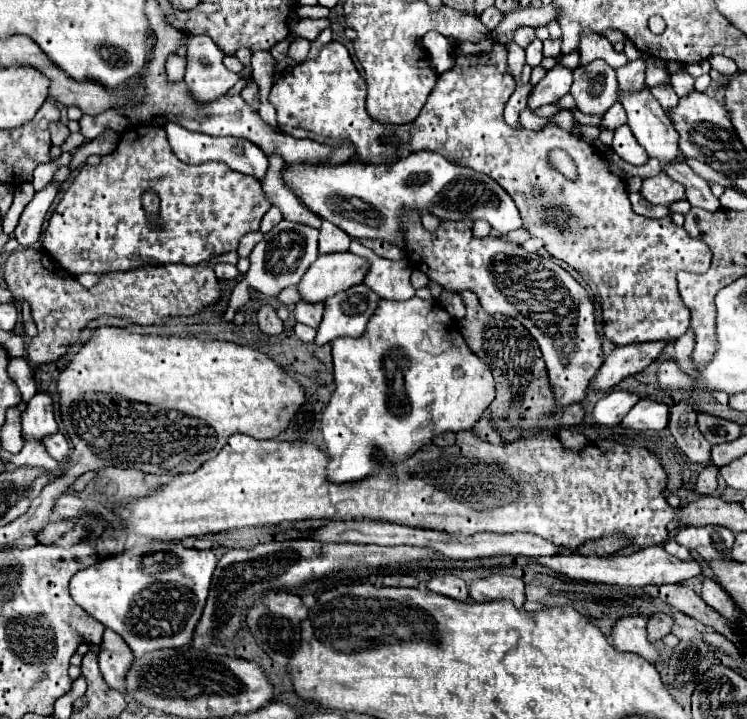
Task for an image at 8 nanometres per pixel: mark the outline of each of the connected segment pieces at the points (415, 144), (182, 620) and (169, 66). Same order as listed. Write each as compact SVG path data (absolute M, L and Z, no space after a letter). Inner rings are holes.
M484 39L476 45L458 43L458 47L454 49L454 67L438 77L438 83L434 85L434 91L430 93L430 99L426 101L418 119L406 125L380 125L366 113L366 81L354 67L348 49L342 43L330 41L316 59L296 65L292 73L286 73L278 83L274 83L268 101L276 107L280 131L298 139L314 139L318 143L334 147L342 143L352 143L356 147L354 159L358 161L388 163L406 157L412 151L428 149L444 155L448 161L492 177L514 199L524 219L524 227L530 231L530 235L542 239L546 243L546 251L552 257L568 263L584 277L584 281L592 289L592 295L600 303L604 323L602 331L614 345L664 341L678 339L680 335L684 335L690 327L690 311L678 293L676 273L706 273L712 259L708 245L698 239L692 239L684 231L684 227L674 225L670 215L664 219L646 219L636 215L630 207L624 181L608 171L596 149L586 141L552 123L544 131L508 127L502 113L510 97L510 85L516 83L514 77L508 73L506 45L494 39ZM554 147L568 151L568 155L576 161L578 181L568 181L564 175L548 167L546 155Z
M160 543L156 551L118 553L78 571L70 581L72 599L104 627L116 631L134 655L190 645L190 635L202 617L210 579L216 569L212 551L186 549L180 543Z
M170 55L166 61L166 71L168 71L168 79L170 81L180 81L184 79L184 71L186 71L186 59L178 57L178 55Z

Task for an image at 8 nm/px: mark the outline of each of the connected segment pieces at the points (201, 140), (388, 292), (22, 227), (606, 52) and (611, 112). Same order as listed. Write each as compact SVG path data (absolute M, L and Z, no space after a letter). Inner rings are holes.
M168 123L166 127L166 135L168 135L168 143L174 151L174 155L188 165L200 165L200 163L208 163L208 161L222 161L226 163L232 171L238 171L242 175L252 175L256 179L264 179L270 163L266 153L254 143L250 143L248 139L228 139L228 137L210 137L203 133L192 133L188 129L184 129L178 123Z
M358 239L352 241L350 251L370 261L370 271L364 279L364 285L368 285L378 297L382 299L394 299L404 301L414 297L414 287L410 285L410 273L412 267L406 259L402 261L388 261L378 255L374 255L368 247L364 247Z
M50 183L46 189L36 193L34 199L26 205L26 209L24 209L22 217L20 217L20 223L18 223L16 231L14 231L14 237L22 247L34 245L40 239L44 217L46 217L50 205L52 205L56 193L58 193L58 187L54 183Z
M582 31L578 53L580 53L580 65L588 65L594 59L602 59L614 69L618 69L618 65L628 63L628 57L624 53L616 53L612 43L606 37L598 35L596 31Z
M616 101L616 103L604 113L600 127L602 127L602 129L610 129L610 131L616 131L616 127L620 127L620 125L624 125L624 123L626 123L626 111L624 111L622 103Z

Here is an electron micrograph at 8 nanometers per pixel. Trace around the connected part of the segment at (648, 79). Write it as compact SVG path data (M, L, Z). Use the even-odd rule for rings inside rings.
M644 55L646 59L645 85L649 88L660 85L666 81L666 71L664 67L656 65L656 59L650 55Z

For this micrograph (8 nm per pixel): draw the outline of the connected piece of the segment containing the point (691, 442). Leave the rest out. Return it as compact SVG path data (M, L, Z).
M680 401L680 403L672 405L672 409L670 409L668 429L688 459L692 459L696 463L706 463L706 461L710 461L712 445L700 435L696 417L698 417L698 411L694 409L694 403Z

